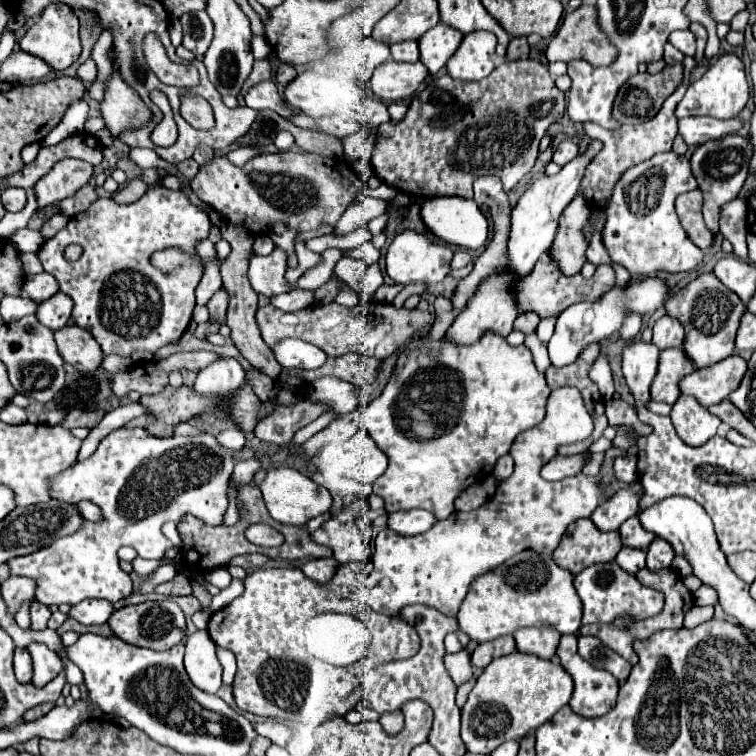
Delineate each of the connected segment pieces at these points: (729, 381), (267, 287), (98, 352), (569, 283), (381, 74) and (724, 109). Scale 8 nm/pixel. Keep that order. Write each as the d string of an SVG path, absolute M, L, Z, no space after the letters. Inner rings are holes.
M736 353L716 365L706 369L696 369L688 377L680 381L680 391L684 395L694 397L700 405L710 407L724 401L736 385L740 385L740 377L746 373L746 361Z
M276 249L268 257L252 255L248 277L256 293L274 297L292 291L292 287L284 279L284 271L286 271L286 253L282 249Z
M66 325L54 333L62 359L82 373L96 371L104 359L104 353L92 333L78 325Z
M544 253L540 261L536 263L536 269L528 275L528 279L520 281L516 287L516 299L522 309L526 311L536 311L540 317L550 317L550 315L560 315L564 309L578 301L596 301L604 293L608 293L616 283L614 269L610 265L602 265L602 269L596 269L592 279L584 279L580 273L574 277L564 277L560 269L556 269L556 261L552 261L550 253Z
M386 61L374 71L372 93L386 103L398 103L412 97L420 87L420 83L426 79L426 75L428 71L420 61L418 63Z
M726 53L726 55L720 55L710 65L710 69L688 87L684 99L680 101L676 109L676 117L682 119L682 117L692 117L692 115L710 115L716 119L732 119L744 109L750 95L752 95L752 89L746 79L746 69L744 69L742 59L734 53Z

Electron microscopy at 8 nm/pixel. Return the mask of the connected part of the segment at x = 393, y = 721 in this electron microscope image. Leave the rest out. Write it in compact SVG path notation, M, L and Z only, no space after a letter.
M400 711L382 713L382 715L380 715L380 725L382 725L384 729L388 729L388 733L396 733L400 727L404 727L402 713L400 713Z

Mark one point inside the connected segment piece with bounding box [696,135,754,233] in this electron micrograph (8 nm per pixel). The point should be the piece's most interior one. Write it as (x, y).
(724, 164)

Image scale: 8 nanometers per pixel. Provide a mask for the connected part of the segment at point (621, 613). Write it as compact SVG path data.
M596 563L586 567L574 577L574 587L584 603L582 623L614 623L618 617L628 617L632 621L642 621L646 617L658 615L664 609L664 595L652 587L642 585L636 575L624 571L618 563Z

